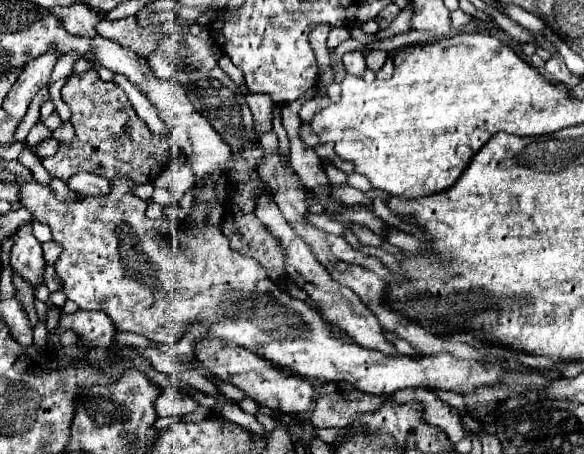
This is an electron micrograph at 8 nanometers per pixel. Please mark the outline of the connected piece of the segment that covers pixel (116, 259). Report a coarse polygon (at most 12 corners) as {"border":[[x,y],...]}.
{"border":[[135,183],[21,205],[65,295],[175,345],[191,321],[311,381],[543,393],[501,363],[329,335],[219,227],[147,219]]}

